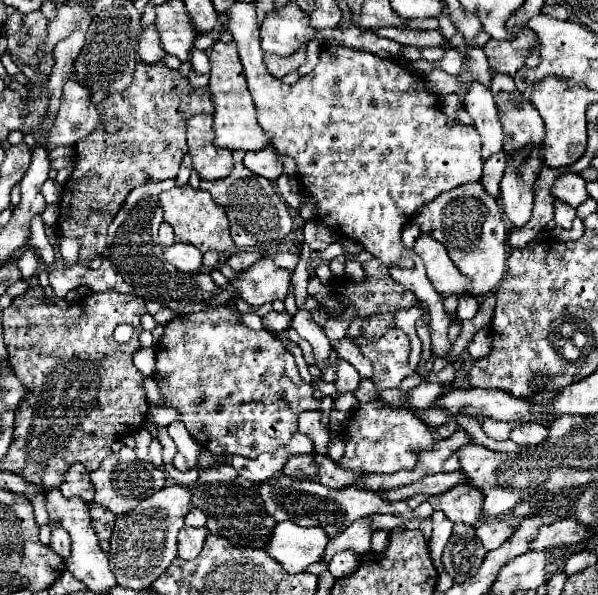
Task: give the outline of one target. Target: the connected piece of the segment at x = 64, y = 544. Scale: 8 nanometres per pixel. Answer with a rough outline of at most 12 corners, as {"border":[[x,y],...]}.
{"border":[[61,527],[53,529],[49,547],[63,559],[69,557],[71,537]]}

